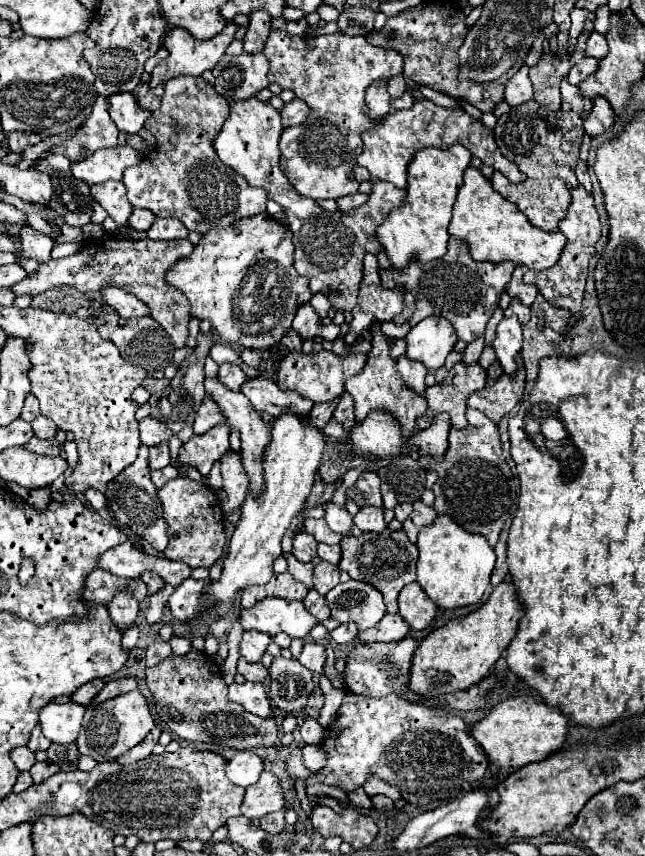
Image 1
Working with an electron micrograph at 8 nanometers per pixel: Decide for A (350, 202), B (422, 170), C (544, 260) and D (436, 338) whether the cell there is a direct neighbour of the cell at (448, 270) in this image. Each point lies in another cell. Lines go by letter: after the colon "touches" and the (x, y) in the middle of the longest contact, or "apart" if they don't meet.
A: apart
B: touches (424, 261)
C: touches (480, 260)
D: touches (440, 316)

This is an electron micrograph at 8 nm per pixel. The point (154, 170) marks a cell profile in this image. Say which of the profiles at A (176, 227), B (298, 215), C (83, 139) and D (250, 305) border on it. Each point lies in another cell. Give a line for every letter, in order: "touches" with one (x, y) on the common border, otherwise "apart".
A: touches (178, 220)
B: touches (228, 165)
C: apart
D: touches (234, 221)

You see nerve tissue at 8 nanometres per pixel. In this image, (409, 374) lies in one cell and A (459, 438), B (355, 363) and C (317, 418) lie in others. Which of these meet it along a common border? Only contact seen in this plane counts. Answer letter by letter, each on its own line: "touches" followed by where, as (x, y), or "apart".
A: apart
B: apart
C: apart

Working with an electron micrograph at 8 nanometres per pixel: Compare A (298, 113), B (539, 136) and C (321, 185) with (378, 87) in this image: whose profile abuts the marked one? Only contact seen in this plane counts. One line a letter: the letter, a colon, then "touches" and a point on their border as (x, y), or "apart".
A: apart
B: apart
C: touches (364, 99)

